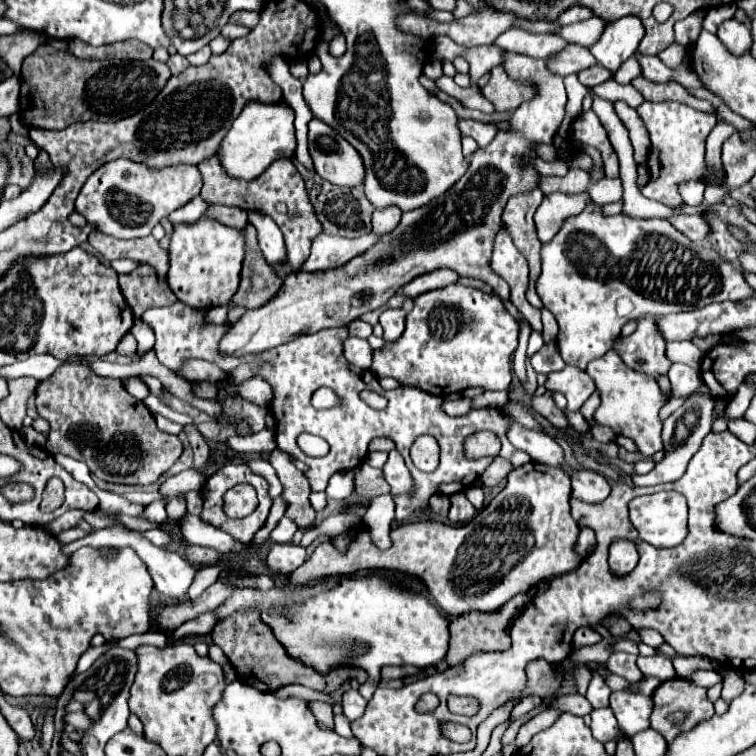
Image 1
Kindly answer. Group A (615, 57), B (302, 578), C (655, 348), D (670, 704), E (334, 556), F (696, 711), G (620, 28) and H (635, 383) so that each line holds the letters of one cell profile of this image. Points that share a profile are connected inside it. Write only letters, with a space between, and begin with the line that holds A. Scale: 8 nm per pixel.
A G
B E
C
D F
H

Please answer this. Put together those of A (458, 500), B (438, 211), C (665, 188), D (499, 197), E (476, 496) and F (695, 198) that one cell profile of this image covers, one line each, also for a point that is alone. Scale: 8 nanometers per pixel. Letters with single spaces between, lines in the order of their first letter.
A
B D
C
E
F

